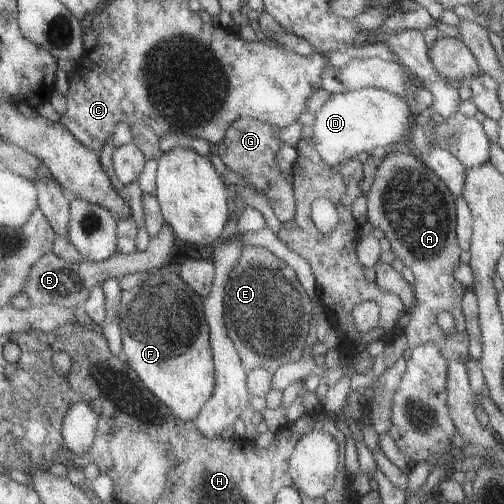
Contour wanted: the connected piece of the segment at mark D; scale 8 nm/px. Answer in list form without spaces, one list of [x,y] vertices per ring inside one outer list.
[[[375,87],[330,94],[329,99],[314,112],[310,139],[320,159],[333,166],[356,157],[360,152],[370,154],[376,146],[387,148],[409,137],[414,125],[410,114],[403,97]]]

